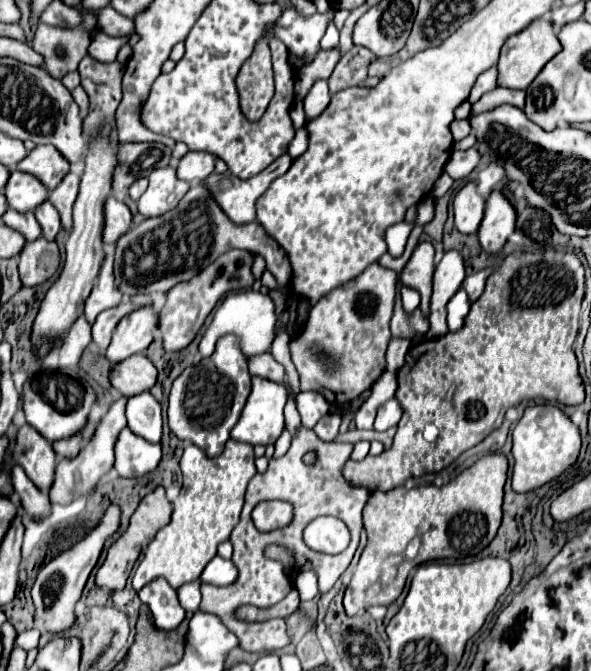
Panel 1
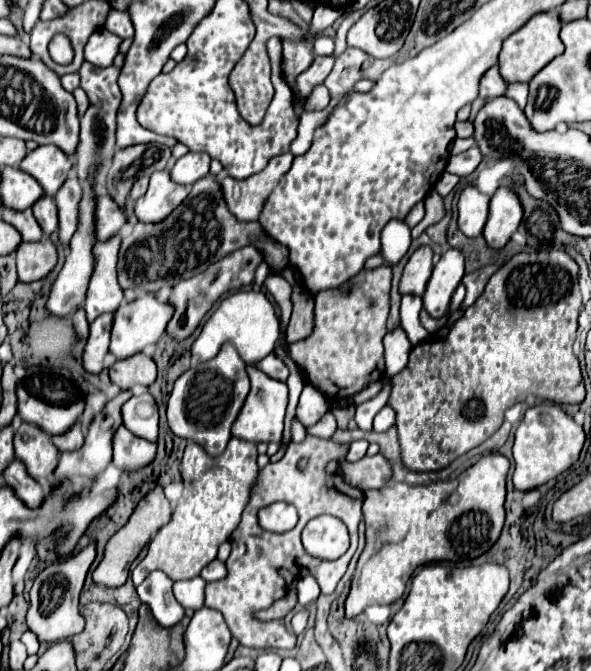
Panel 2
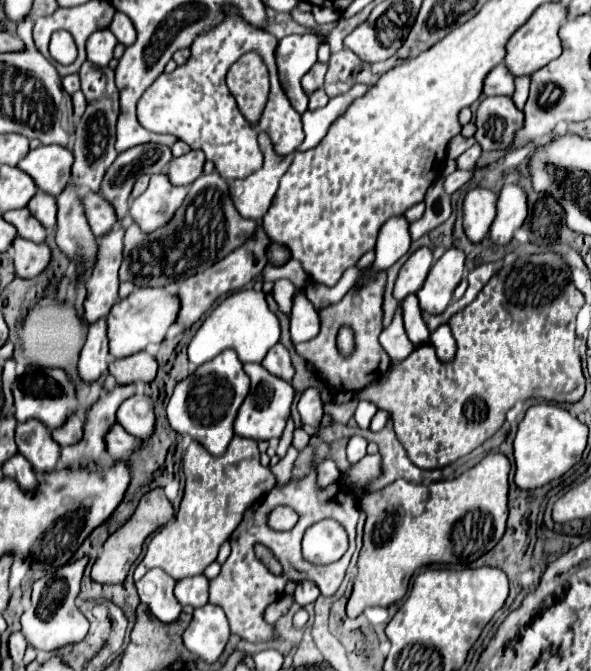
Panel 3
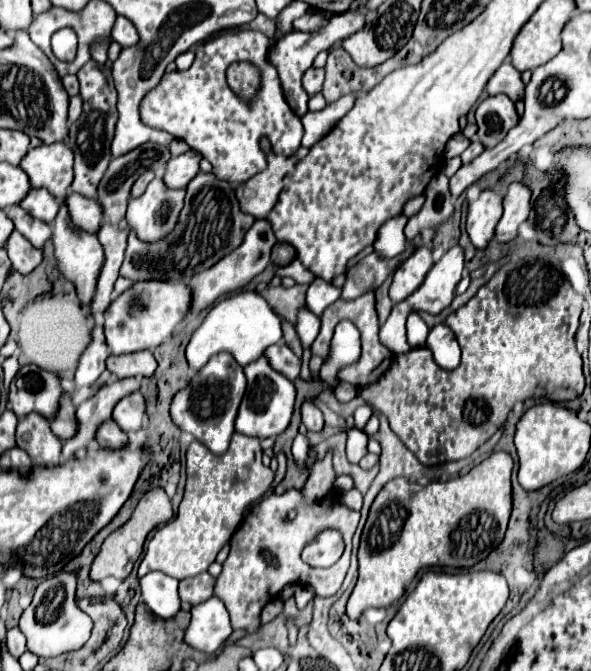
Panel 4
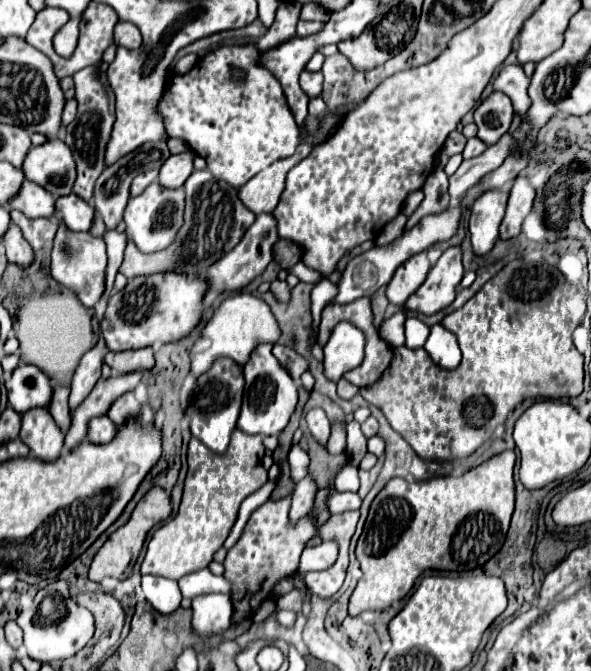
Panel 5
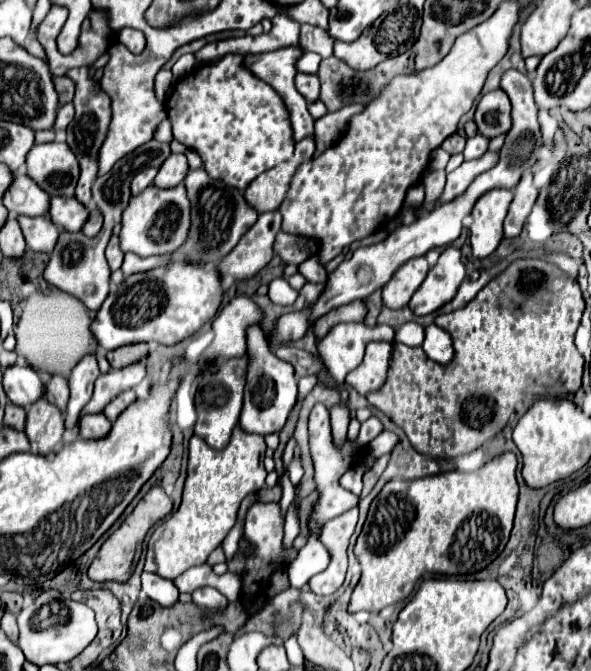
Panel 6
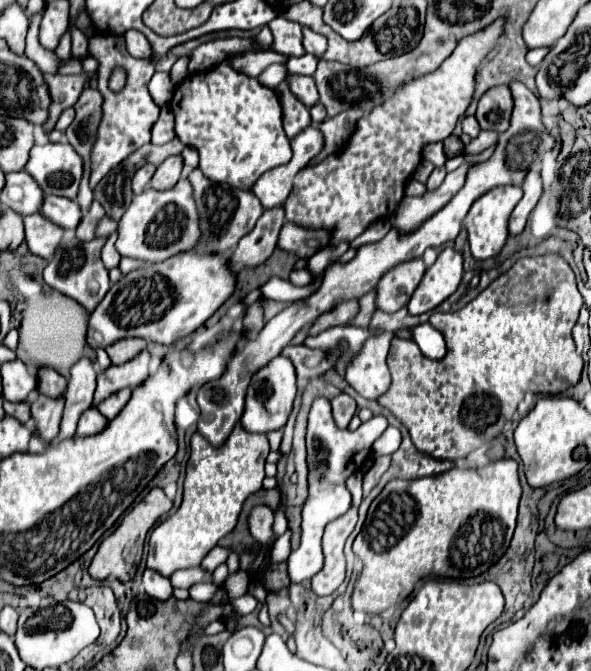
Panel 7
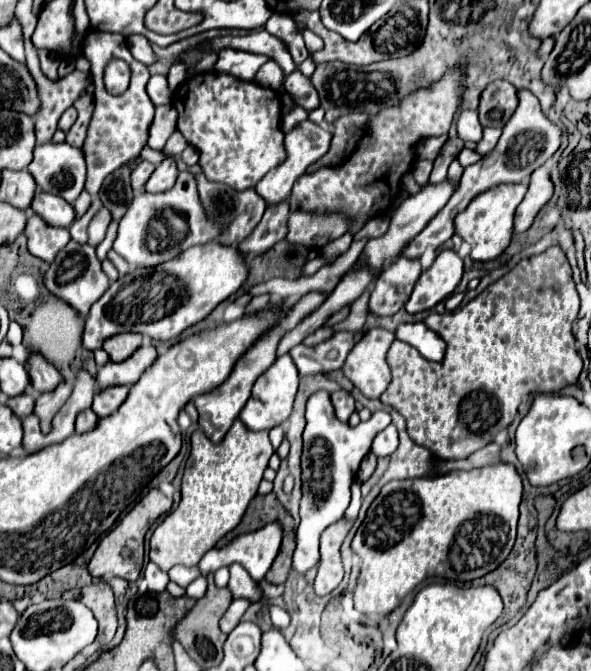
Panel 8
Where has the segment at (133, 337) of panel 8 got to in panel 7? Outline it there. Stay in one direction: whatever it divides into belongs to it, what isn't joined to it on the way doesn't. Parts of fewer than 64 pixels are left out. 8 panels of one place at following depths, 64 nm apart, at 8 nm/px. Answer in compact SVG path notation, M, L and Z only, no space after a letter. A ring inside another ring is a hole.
M128 338L128 340L118 340L116 344L108 346L106 352L112 360L112 364L124 364L132 360L136 354L140 354L146 348L146 340L140 338Z

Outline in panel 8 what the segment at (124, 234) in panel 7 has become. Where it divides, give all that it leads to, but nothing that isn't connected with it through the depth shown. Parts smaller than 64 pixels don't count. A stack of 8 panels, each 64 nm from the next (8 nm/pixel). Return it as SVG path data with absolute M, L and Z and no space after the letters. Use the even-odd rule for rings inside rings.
M180 172L176 184L162 194L140 194L134 198L126 214L120 218L118 236L114 240L114 252L120 254L130 266L156 266L176 258L180 252L194 244L206 244L216 240L224 226L210 218L200 204L196 178L192 172Z

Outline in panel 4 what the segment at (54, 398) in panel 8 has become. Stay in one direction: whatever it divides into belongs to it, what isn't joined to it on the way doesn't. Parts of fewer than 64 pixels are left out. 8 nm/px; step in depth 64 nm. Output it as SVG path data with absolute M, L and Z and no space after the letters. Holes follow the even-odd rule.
M30 412L20 420L18 430L16 430L16 444L24 448L32 464L36 466L56 466L60 462L60 450L62 450L62 440L56 440L50 430L50 422L44 420L44 416Z

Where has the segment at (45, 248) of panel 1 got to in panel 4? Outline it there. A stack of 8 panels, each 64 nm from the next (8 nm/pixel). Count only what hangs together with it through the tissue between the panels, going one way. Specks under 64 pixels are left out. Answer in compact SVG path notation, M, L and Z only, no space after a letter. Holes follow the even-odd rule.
M12 232L12 236L6 240L8 258L12 262L12 268L20 274L30 274L40 262L42 262L42 250L34 248L20 232Z

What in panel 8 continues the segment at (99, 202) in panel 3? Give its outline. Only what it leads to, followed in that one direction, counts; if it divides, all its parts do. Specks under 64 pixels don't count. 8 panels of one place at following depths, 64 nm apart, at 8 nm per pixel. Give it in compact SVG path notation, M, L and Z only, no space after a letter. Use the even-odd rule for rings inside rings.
M36 190L36 196L32 200L32 212L36 212L38 216L44 216L44 220L48 220L48 224L56 224L56 226L70 226L74 220L74 208L60 200L60 196L52 196L48 192L40 192Z

